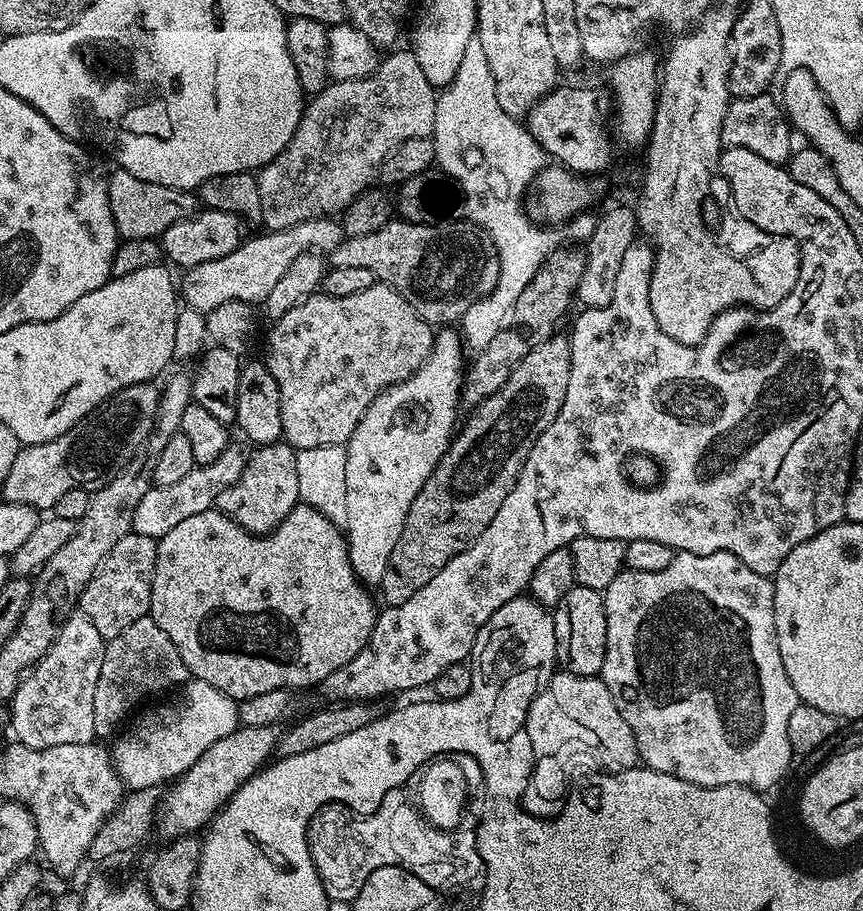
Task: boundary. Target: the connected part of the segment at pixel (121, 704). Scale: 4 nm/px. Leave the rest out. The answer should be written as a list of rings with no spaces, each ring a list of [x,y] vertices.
[[[151,615],[138,618],[138,622],[126,626],[126,630],[118,634],[118,638],[109,640],[104,645],[102,670],[98,674],[98,686],[94,686],[96,736],[111,737],[145,703],[143,700],[147,696],[156,696],[167,688],[179,689],[189,679],[186,662],[182,662],[178,646],[170,642],[170,634],[166,634],[166,630],[162,630],[162,626],[158,626],[158,622],[154,622]]]

